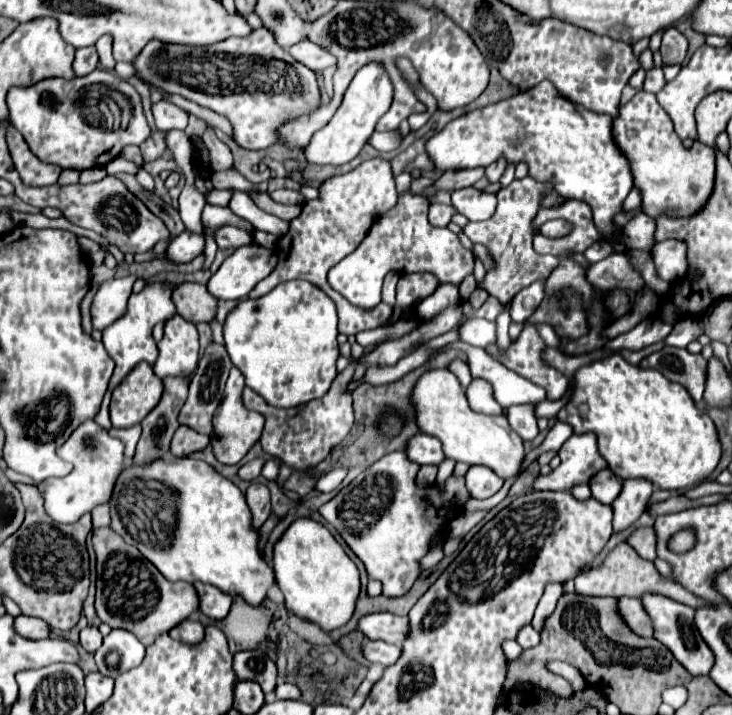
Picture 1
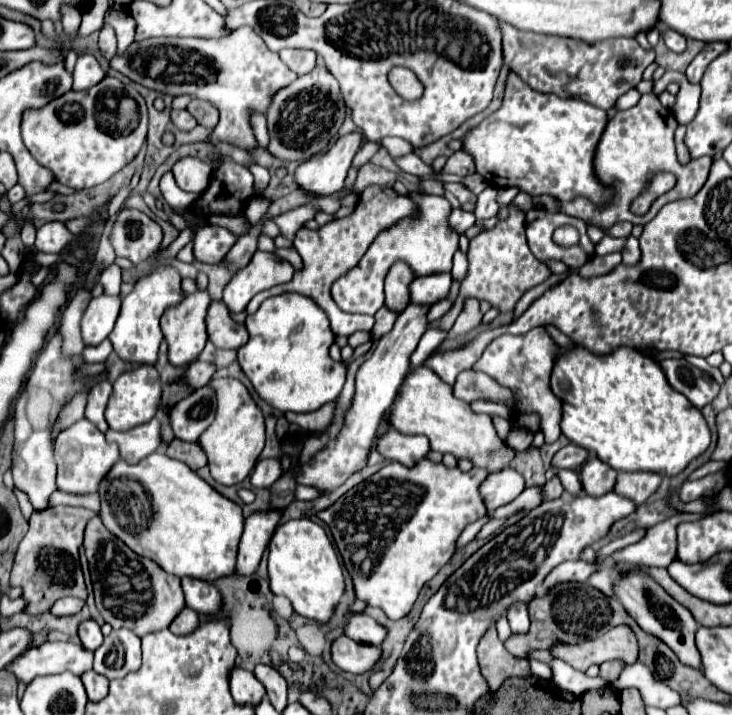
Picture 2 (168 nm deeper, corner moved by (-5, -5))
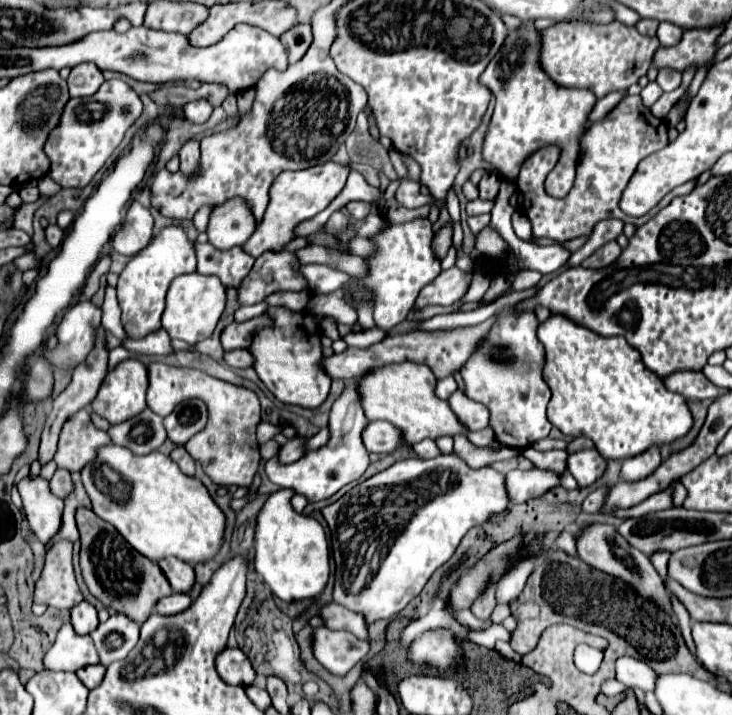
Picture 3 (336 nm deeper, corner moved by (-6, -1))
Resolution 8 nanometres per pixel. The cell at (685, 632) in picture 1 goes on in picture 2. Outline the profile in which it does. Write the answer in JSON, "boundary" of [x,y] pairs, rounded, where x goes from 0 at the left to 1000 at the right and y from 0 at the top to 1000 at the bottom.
{"boundary":[[[863,793],[861,799],[855,799],[855,804],[842,815],[842,832],[850,841],[850,846],[855,849],[855,855],[863,860],[863,866],[888,888],[904,894],[921,913],[923,919],[948,936],[959,933],[959,922],[951,905],[951,880],[954,871],[951,866],[943,860],[943,855],[937,849],[932,849],[926,841],[921,841],[891,807],[880,804],[877,799],[872,799],[869,793]]]}

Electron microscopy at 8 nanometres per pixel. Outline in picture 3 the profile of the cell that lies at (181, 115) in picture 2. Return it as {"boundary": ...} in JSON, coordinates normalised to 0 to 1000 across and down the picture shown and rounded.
{"boundary":[[[272,138],[272,141],[261,141],[253,147],[253,164],[261,169],[261,172],[280,172],[288,158],[291,158],[291,150],[286,141],[280,138]]]}

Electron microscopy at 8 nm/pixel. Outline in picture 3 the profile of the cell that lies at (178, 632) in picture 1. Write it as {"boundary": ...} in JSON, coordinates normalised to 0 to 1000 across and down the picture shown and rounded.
{"boundary":[[[236,829],[231,835],[217,838],[217,843],[212,846],[212,855],[217,860],[239,860],[239,857],[253,855],[258,846],[261,846],[261,838],[255,829]]]}

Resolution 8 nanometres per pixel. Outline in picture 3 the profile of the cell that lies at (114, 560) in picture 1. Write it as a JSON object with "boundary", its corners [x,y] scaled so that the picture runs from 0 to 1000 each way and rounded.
{"boundary":[[[108,712],[102,717],[102,726],[111,745],[111,801],[119,824],[143,849],[160,852],[171,857],[176,866],[195,871],[206,860],[212,843],[220,835],[228,835],[236,829],[223,799],[209,785],[187,773],[163,748],[163,743],[154,734],[135,726],[124,712]]]}

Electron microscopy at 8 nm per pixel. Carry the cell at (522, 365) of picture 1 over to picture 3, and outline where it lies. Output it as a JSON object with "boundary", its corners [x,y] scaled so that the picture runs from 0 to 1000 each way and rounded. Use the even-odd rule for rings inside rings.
{"boundary":[[[693,427],[676,438],[679,449],[668,463],[665,483],[657,494],[643,497],[643,502],[627,519],[635,536],[635,552],[668,572],[668,597],[673,600],[676,614],[698,628],[720,628],[731,617],[747,611],[753,603],[753,592],[745,580],[753,547],[739,527],[745,488],[731,466],[736,449],[728,435],[709,435],[709,441],[698,441],[698,429],[701,427]],[[673,483],[695,485],[701,491],[701,502],[693,508],[676,508],[665,494]]]}

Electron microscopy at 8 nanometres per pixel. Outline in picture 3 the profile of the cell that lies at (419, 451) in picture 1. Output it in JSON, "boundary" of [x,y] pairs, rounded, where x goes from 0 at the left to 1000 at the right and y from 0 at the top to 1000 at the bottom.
{"boundary":[[[507,589],[496,600],[496,622],[504,634],[534,634],[551,620],[545,603],[529,589]]]}

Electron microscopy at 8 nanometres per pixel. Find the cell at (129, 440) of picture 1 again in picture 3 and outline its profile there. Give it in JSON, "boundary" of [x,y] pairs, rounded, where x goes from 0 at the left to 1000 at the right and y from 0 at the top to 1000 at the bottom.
{"boundary":[[[198,572],[163,594],[152,594],[146,606],[157,622],[173,625],[184,636],[201,636],[228,614],[223,586],[206,572]]]}

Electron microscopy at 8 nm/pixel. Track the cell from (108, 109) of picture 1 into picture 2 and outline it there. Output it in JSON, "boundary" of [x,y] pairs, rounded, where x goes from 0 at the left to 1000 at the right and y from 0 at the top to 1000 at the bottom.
{"boundary":[[[142,108],[117,127],[90,127],[63,150],[36,152],[30,164],[30,194],[44,220],[98,264],[137,259],[169,236],[199,200],[199,183],[197,136],[156,108]]]}

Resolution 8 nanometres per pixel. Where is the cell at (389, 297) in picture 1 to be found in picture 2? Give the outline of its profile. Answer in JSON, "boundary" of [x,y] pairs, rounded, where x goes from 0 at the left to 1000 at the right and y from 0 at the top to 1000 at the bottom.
{"boundary":[[[527,427],[511,441],[514,443],[514,455],[511,455],[511,460],[508,460],[508,474],[511,477],[516,477],[522,469],[527,469],[530,463],[533,463],[533,457],[538,457],[538,446],[544,446],[544,435],[538,435],[538,432],[530,432]]]}

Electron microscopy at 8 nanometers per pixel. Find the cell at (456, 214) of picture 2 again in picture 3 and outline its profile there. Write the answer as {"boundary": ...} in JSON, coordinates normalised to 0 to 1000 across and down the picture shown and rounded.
{"boundary":[[[649,278],[638,284],[638,301],[657,301],[657,298],[668,298],[673,292],[673,281],[660,281],[660,278]]]}

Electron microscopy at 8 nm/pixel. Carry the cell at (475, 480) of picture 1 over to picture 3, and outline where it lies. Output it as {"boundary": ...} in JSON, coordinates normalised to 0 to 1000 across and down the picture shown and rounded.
{"boundary":[[[723,656],[693,662],[693,690],[698,703],[717,703],[731,695],[742,695],[747,687],[766,678],[766,664],[758,659]]]}

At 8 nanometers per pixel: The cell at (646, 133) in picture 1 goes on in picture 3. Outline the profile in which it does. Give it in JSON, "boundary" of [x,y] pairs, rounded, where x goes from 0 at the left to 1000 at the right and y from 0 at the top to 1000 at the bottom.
{"boundary":[[[851,133],[851,138],[818,169],[807,172],[802,183],[796,186],[796,194],[791,197],[791,225],[788,225],[788,248],[769,278],[758,278],[745,270],[742,253],[747,242],[758,234],[764,225],[764,206],[747,203],[736,211],[731,211],[712,234],[709,250],[706,250],[706,264],[714,273],[714,287],[712,295],[720,301],[725,309],[725,320],[731,331],[750,331],[761,340],[788,334],[794,329],[805,329],[807,320],[813,317],[816,309],[821,306],[848,306],[854,312],[865,312],[867,317],[884,312],[900,292],[917,284],[919,276],[944,270],[949,262],[949,253],[941,253],[925,264],[919,264],[911,276],[900,281],[898,290],[892,290],[884,301],[878,303],[854,303],[854,298],[846,292],[846,278],[851,264],[857,262],[862,245],[867,242],[873,225],[878,225],[884,217],[906,208],[911,197],[911,175],[908,169],[898,164],[878,164],[873,158],[876,150],[876,136],[873,133]]]}

